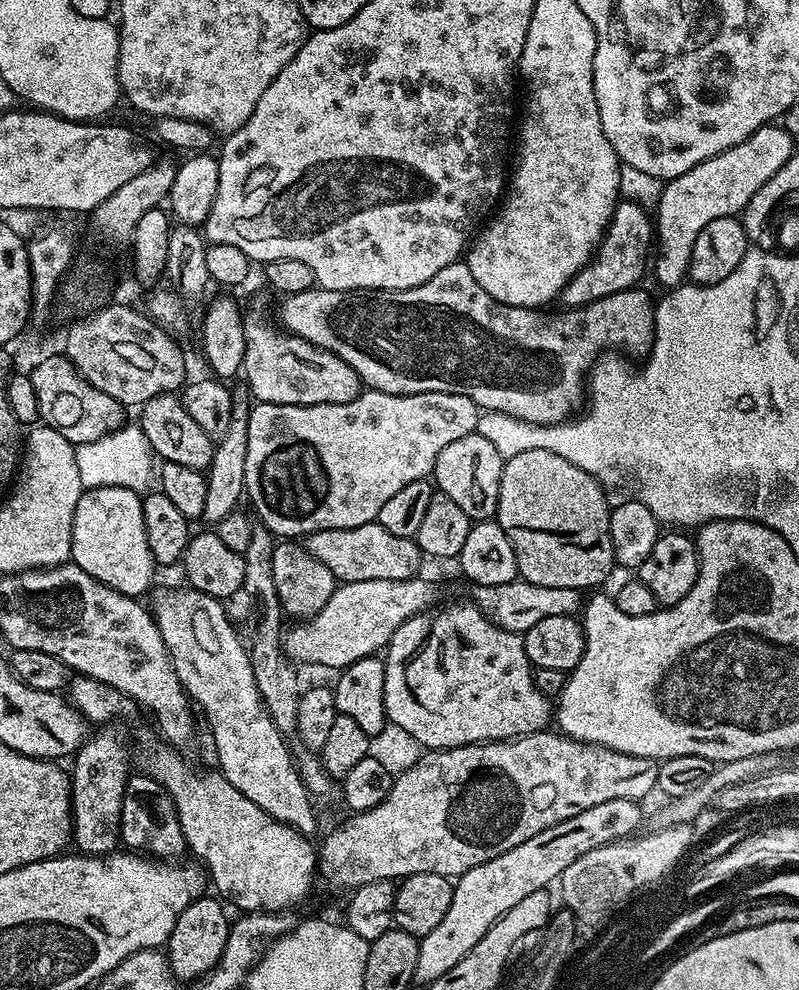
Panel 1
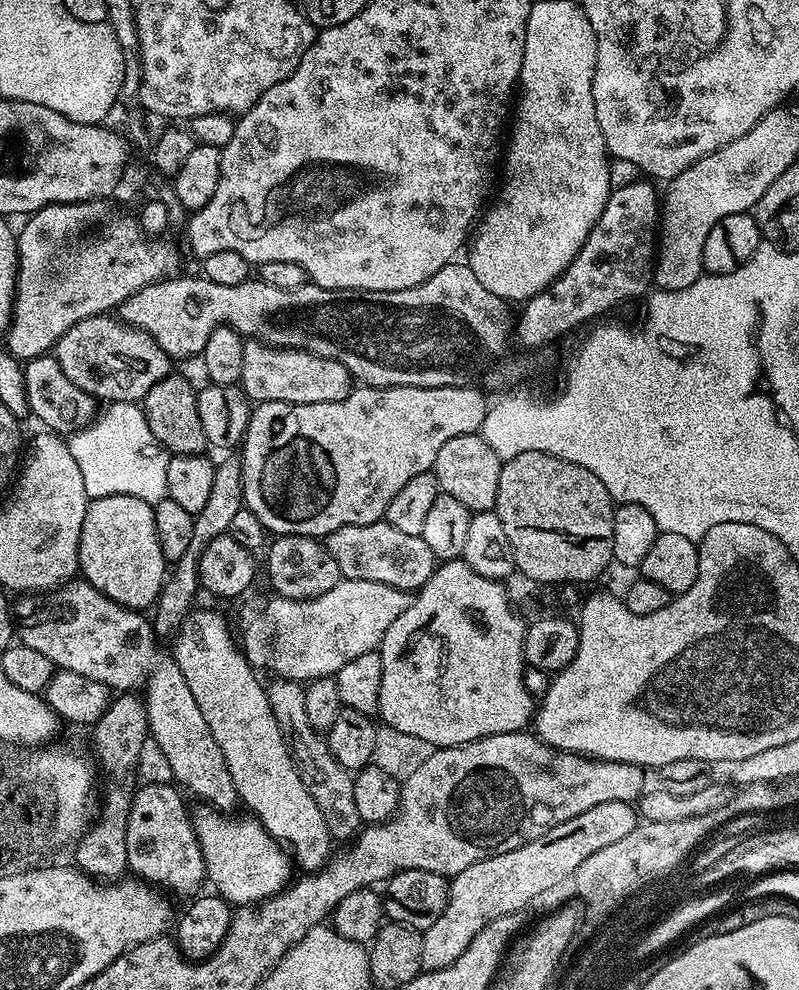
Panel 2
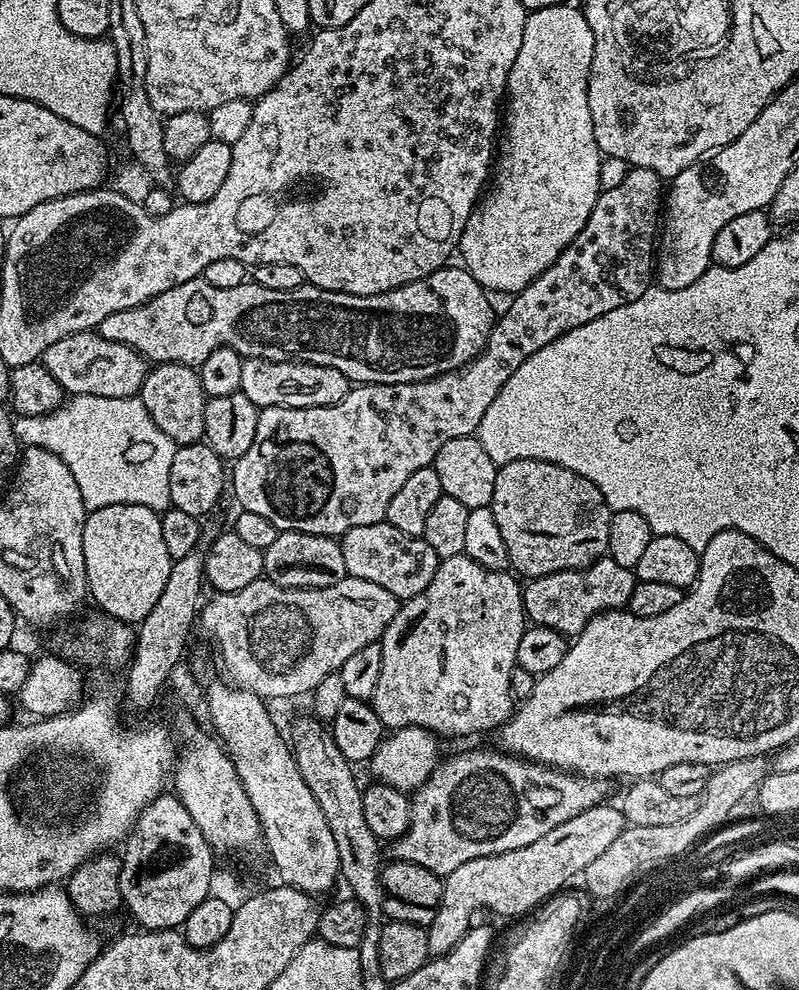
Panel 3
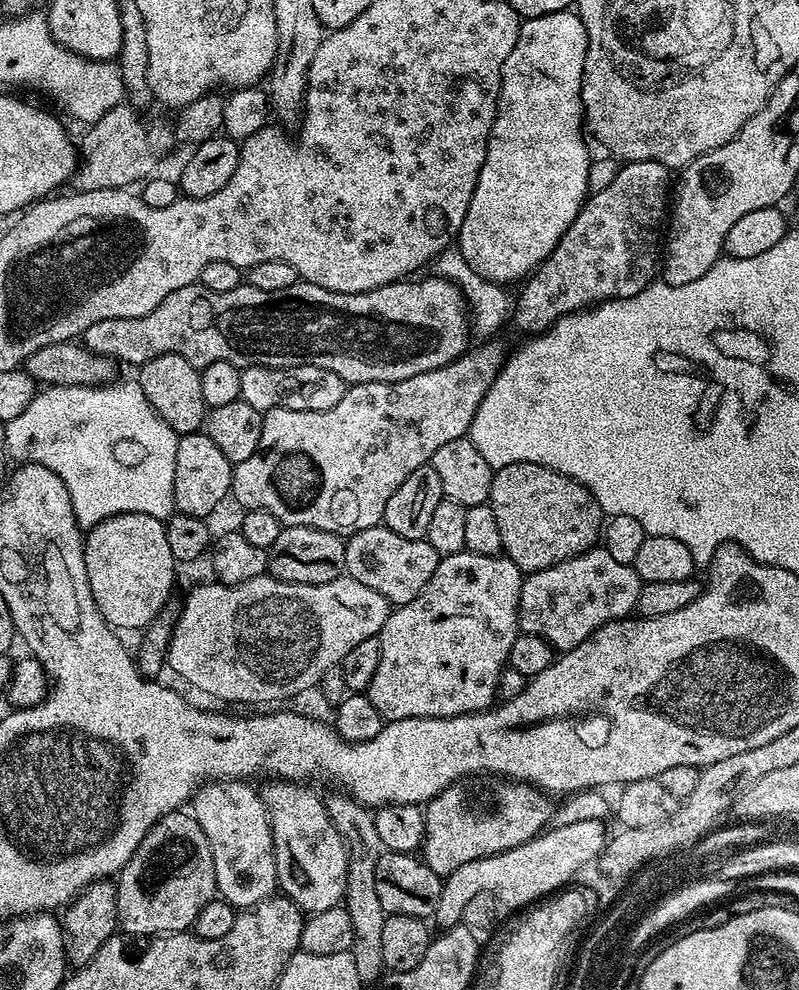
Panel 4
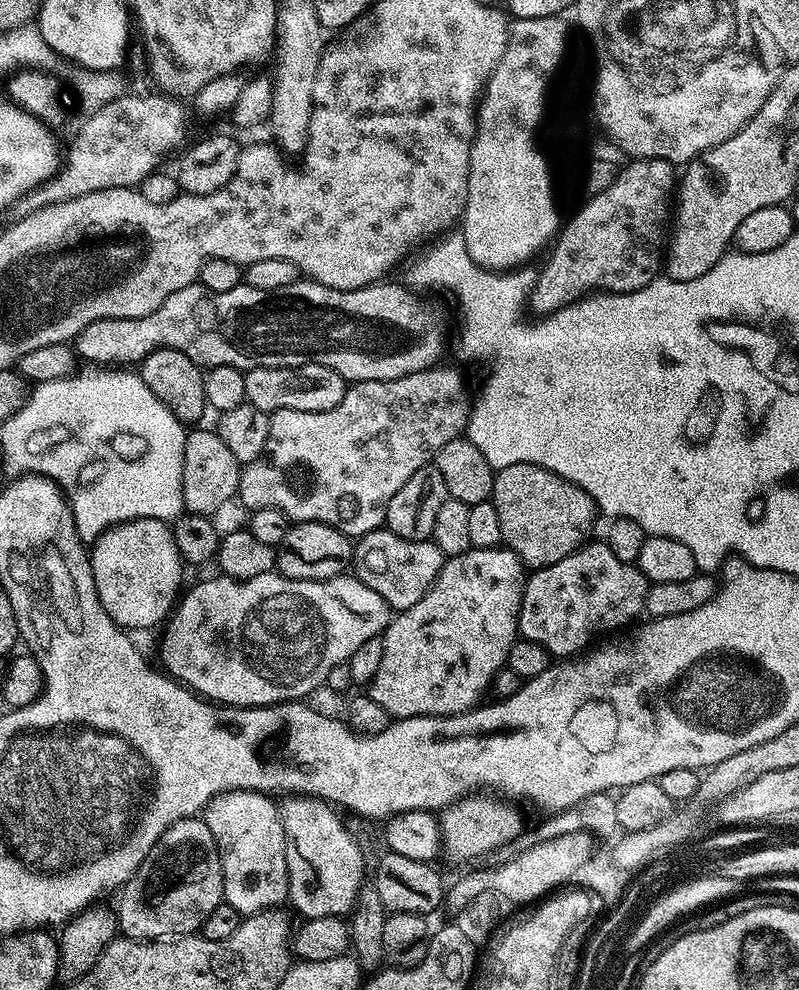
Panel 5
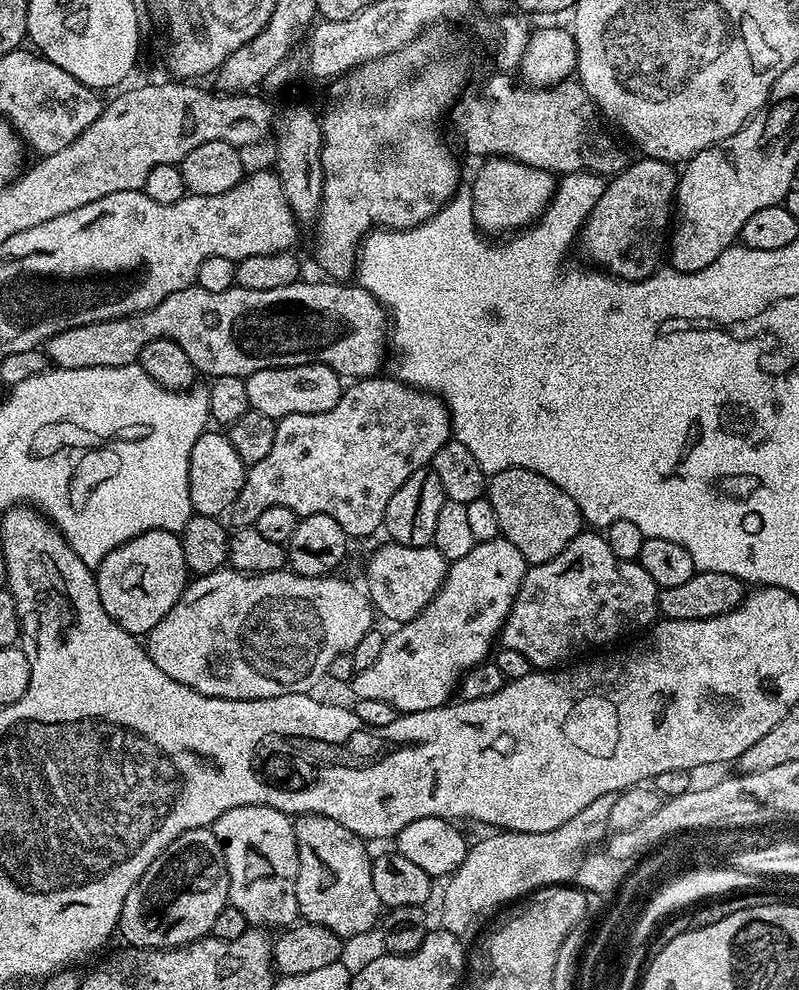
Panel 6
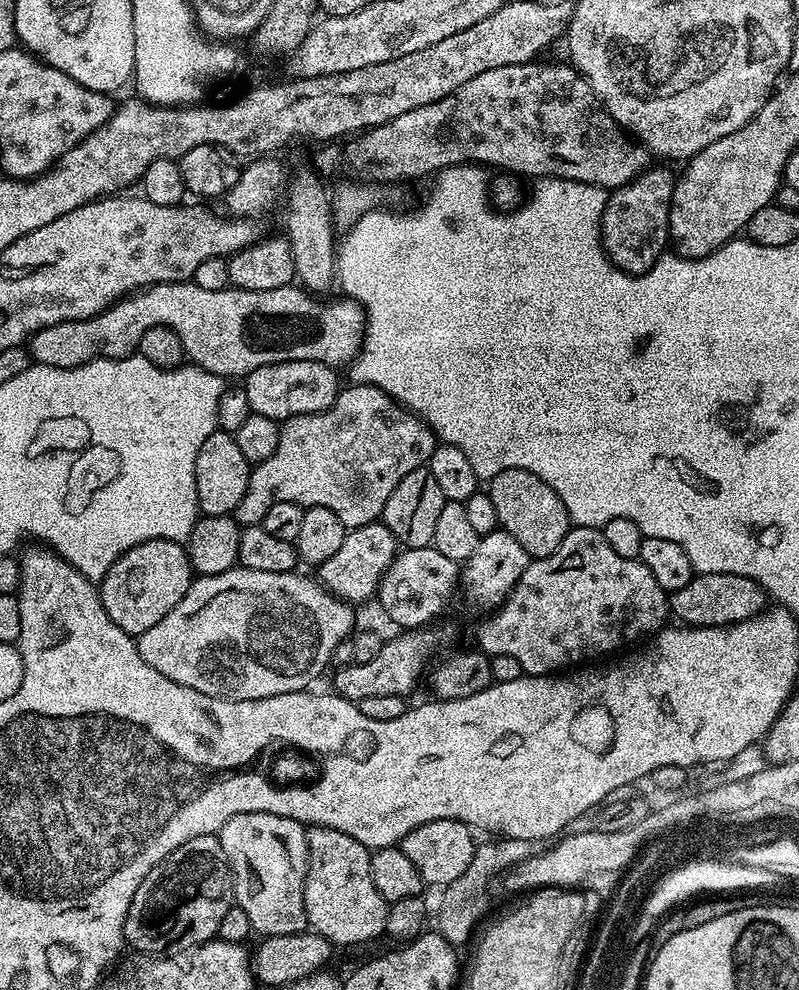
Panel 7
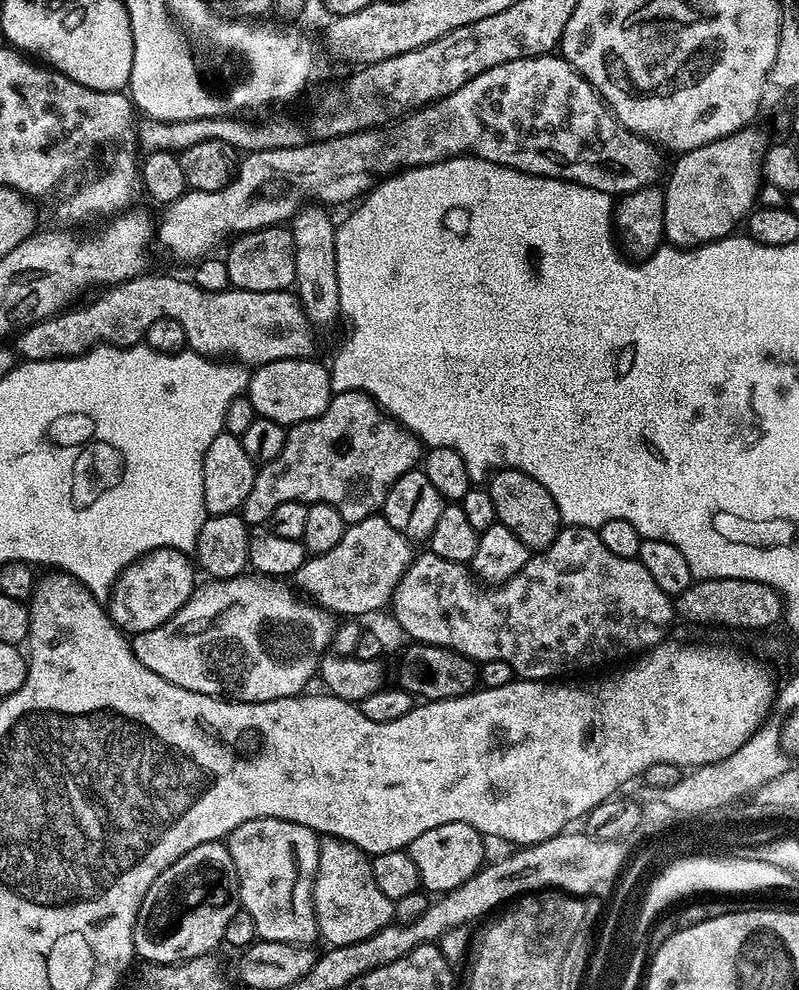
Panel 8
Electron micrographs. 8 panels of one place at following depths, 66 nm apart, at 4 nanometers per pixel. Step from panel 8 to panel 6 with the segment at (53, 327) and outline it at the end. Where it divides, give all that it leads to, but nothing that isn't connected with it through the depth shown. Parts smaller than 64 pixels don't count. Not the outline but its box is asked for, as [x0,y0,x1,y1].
[46,282,386,378]

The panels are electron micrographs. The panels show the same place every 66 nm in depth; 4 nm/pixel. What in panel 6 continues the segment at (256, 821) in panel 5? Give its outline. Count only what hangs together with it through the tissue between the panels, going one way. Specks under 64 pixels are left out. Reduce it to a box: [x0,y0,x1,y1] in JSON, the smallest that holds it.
[211,806,301,930]

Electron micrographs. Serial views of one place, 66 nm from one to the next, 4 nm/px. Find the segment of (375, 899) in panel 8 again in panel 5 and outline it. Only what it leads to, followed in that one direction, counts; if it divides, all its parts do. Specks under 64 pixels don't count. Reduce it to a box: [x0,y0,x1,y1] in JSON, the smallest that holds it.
[278,796,366,920]

